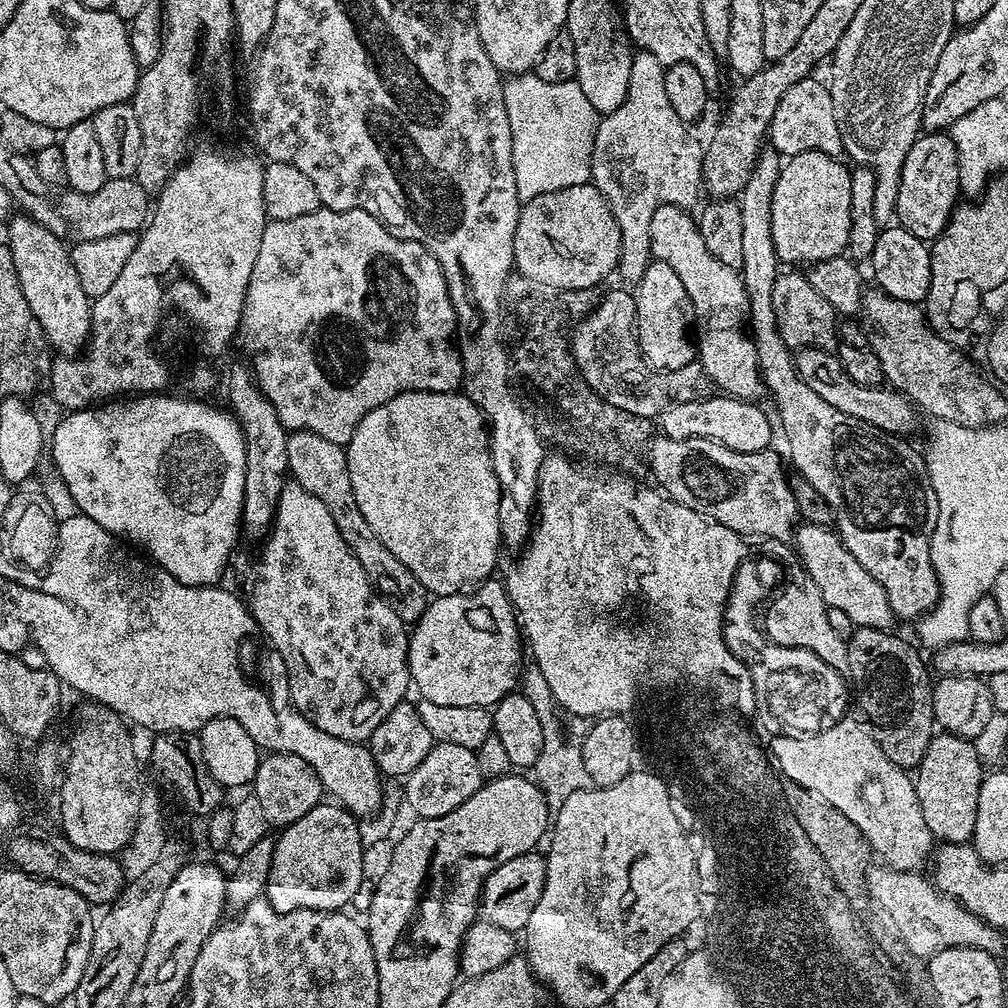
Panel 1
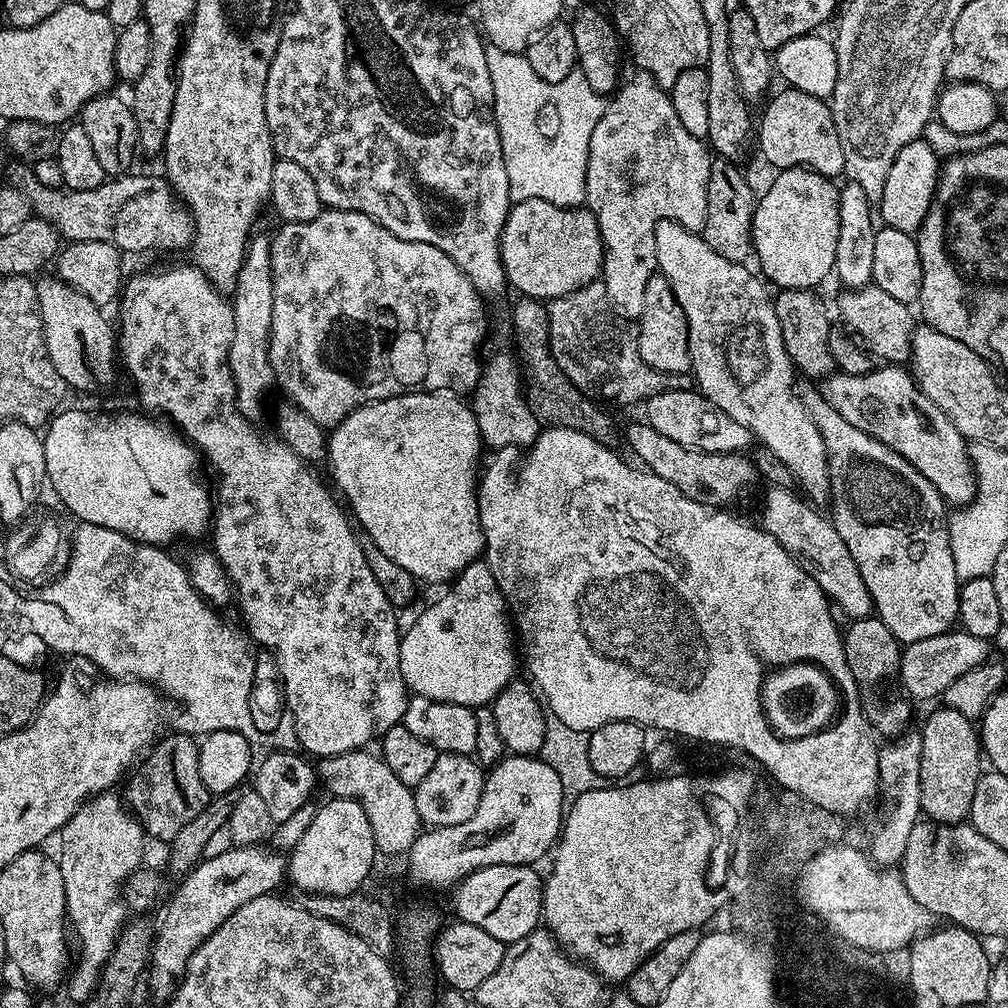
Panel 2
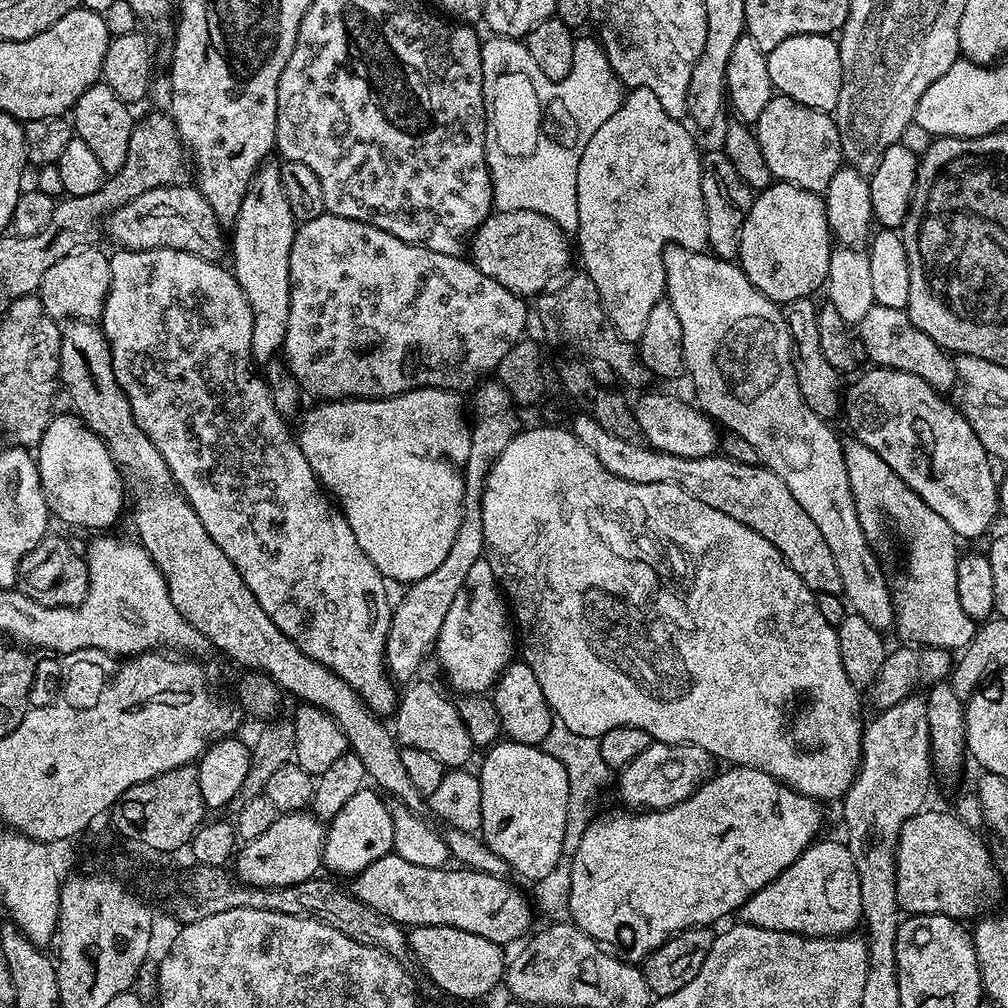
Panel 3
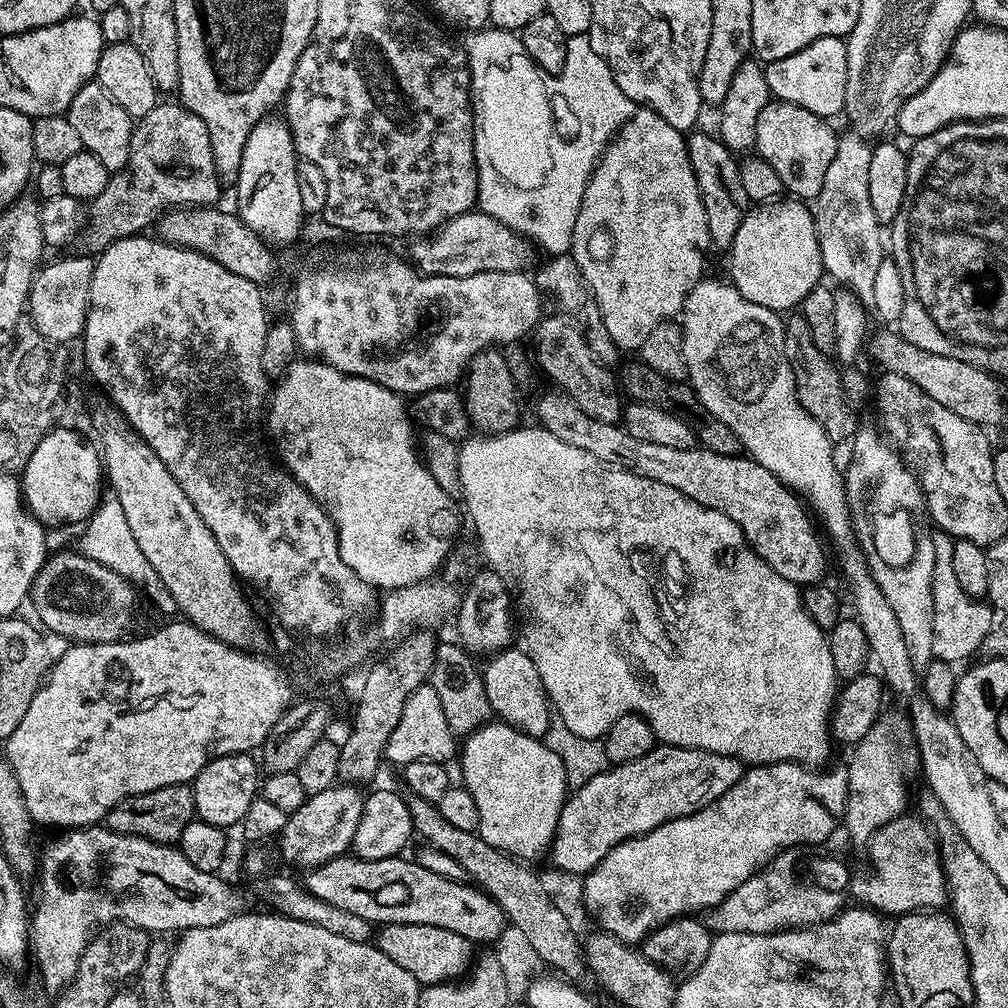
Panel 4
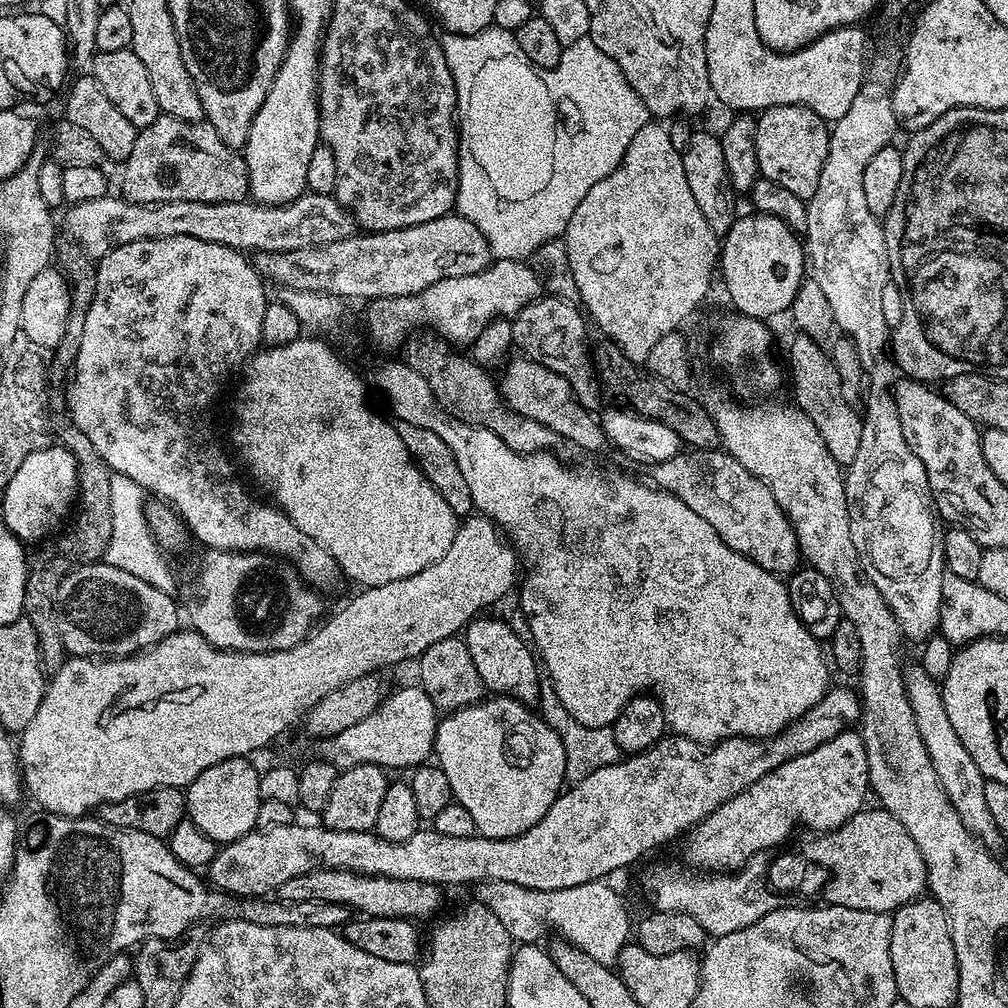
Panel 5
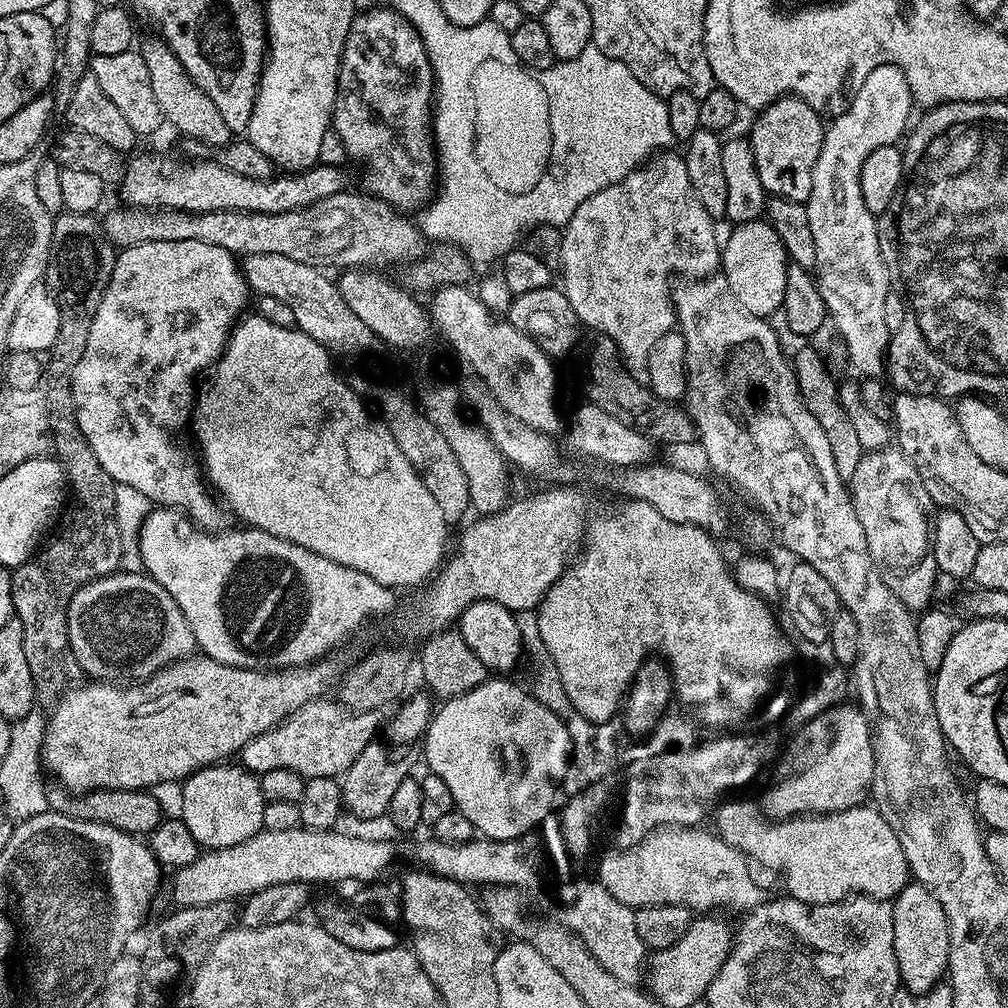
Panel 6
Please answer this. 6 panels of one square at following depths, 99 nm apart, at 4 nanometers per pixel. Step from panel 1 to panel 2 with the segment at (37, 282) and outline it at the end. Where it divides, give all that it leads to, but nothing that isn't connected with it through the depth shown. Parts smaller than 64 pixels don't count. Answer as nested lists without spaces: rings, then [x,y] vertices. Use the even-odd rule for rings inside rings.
[[[49,274],[36,284],[46,350],[54,370],[76,392],[104,392],[116,380],[112,363],[118,360],[118,336],[114,324],[103,316],[101,305],[90,302],[86,294],[71,288],[65,280]]]

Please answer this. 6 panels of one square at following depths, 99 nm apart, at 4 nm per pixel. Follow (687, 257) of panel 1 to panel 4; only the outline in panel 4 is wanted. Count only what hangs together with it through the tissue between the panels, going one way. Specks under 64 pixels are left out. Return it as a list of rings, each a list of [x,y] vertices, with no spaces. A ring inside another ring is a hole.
[[[701,278],[696,285],[690,290],[690,294],[684,303],[682,313],[682,323],[680,324],[680,333],[682,334],[682,354],[684,361],[688,367],[687,383],[692,385],[694,394],[702,402],[702,406],[706,406],[706,410],[710,414],[714,414],[714,418],[722,418],[722,422],[726,422],[726,426],[730,426],[730,430],[734,430],[734,434],[738,434],[743,451],[747,453],[751,459],[757,460],[762,466],[766,466],[766,470],[770,470],[781,482],[792,489],[793,492],[799,494],[813,509],[814,507],[820,511],[820,516],[824,519],[823,531],[832,535],[834,543],[840,547],[840,556],[844,559],[844,574],[848,578],[848,584],[852,587],[852,604],[856,607],[854,618],[862,626],[862,630],[866,634],[866,642],[868,643],[868,659],[874,665],[877,664],[881,668],[882,679],[889,689],[892,688],[902,695],[908,696],[912,691],[918,688],[918,670],[910,662],[910,653],[906,650],[906,641],[902,638],[902,629],[898,627],[898,617],[894,615],[894,609],[890,607],[890,602],[886,602],[886,594],[882,594],[882,590],[878,588],[878,582],[874,582],[872,572],[868,568],[868,563],[864,560],[864,553],[860,550],[860,545],[856,543],[856,531],[852,528],[852,515],[850,514],[850,506],[848,505],[848,495],[846,494],[846,486],[844,485],[844,472],[836,465],[836,456],[832,453],[834,441],[826,434],[826,430],[822,430],[820,423],[809,414],[796,393],[796,383],[794,382],[794,370],[792,363],[788,360],[788,355],[784,349],[784,320],[781,313],[771,312],[766,306],[758,306],[758,302],[750,302],[746,298],[742,298],[742,294],[738,294],[738,290],[727,279],[724,280],[708,280],[709,278]]]

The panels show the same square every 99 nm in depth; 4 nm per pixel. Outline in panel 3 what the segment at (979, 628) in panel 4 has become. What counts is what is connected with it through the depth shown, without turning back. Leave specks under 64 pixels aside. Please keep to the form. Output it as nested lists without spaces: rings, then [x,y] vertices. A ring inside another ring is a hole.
[[[859,442],[844,444],[844,461],[846,462],[846,474],[850,478],[850,490],[854,496],[854,506],[858,512],[858,522],[862,522],[862,530],[868,535],[869,541],[876,542],[876,539],[883,534],[887,528],[893,528],[898,535],[904,539],[908,547],[908,569],[904,572],[904,588],[895,589],[894,605],[896,607],[896,623],[894,632],[901,636],[901,641],[912,646],[923,646],[925,648],[946,648],[949,650],[963,650],[974,638],[978,627],[977,621],[970,619],[962,610],[958,602],[958,574],[956,573],[956,562],[958,551],[956,543],[958,537],[954,530],[950,530],[950,522],[946,518],[934,514],[926,502],[870,446]]]

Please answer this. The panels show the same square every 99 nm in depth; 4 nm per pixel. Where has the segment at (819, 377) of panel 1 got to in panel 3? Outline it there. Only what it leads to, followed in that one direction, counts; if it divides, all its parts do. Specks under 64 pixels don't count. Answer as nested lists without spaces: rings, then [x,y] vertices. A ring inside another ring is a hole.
[[[879,366],[869,367],[869,372],[865,376],[857,375],[852,385],[847,385],[846,395],[842,400],[842,412],[846,417],[848,415],[848,424],[856,431],[855,439],[859,443],[870,446],[870,450],[874,450],[874,454],[878,454],[878,458],[882,458],[882,462],[886,462],[886,466],[890,466],[890,470],[894,470],[894,474],[898,474],[898,478],[902,478],[902,482],[906,482],[914,490],[914,494],[918,494],[922,498],[922,502],[926,502],[926,506],[930,506],[930,510],[934,510],[934,514],[938,514],[941,518],[946,518],[946,522],[950,522],[950,530],[954,530],[957,537],[972,540],[975,536],[980,536],[992,523],[997,523],[998,513],[1000,511],[1000,490],[998,487],[997,473],[992,473],[994,461],[988,455],[988,451],[982,446],[982,442],[978,442],[978,434],[974,434],[974,430],[970,426],[970,422],[960,413],[959,407],[955,403],[947,404],[945,397],[936,389],[931,388],[922,378],[918,378],[914,374],[906,374],[897,368],[881,368]]]

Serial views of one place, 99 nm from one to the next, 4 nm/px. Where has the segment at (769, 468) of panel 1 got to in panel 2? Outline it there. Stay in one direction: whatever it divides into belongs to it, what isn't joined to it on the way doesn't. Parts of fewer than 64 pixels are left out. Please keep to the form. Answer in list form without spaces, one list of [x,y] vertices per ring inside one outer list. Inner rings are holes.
[[[647,422],[632,424],[628,428],[628,444],[635,459],[647,471],[654,473],[658,478],[678,486],[686,498],[694,498],[694,502],[707,504],[717,510],[725,506],[732,506],[736,499],[751,486],[757,483],[758,473],[756,465],[744,454],[730,452],[699,452],[686,446],[678,446],[678,442],[670,442],[666,434],[658,434],[654,426]]]

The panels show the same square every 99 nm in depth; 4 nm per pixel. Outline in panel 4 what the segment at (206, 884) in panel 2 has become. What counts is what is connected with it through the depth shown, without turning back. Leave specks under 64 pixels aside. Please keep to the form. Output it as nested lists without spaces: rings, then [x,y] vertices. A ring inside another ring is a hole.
[[[337,783],[331,788],[321,792],[313,792],[304,805],[297,812],[289,815],[286,826],[280,832],[278,843],[280,843],[280,856],[288,864],[297,864],[301,870],[316,868],[320,864],[325,864],[327,860],[332,860],[335,856],[343,856],[351,849],[354,830],[358,828],[358,822],[364,813],[365,793],[353,783]]]

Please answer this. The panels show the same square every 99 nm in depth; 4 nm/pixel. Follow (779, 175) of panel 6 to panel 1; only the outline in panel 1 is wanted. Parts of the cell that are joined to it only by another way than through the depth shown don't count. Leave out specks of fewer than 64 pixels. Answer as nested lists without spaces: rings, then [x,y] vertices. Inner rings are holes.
[[[816,79],[794,82],[794,86],[790,86],[786,94],[782,94],[778,110],[774,110],[774,118],[768,127],[767,143],[781,157],[797,156],[803,152],[821,152],[836,158],[844,152],[842,138],[838,134],[838,118],[834,118],[834,98],[828,84]]]

